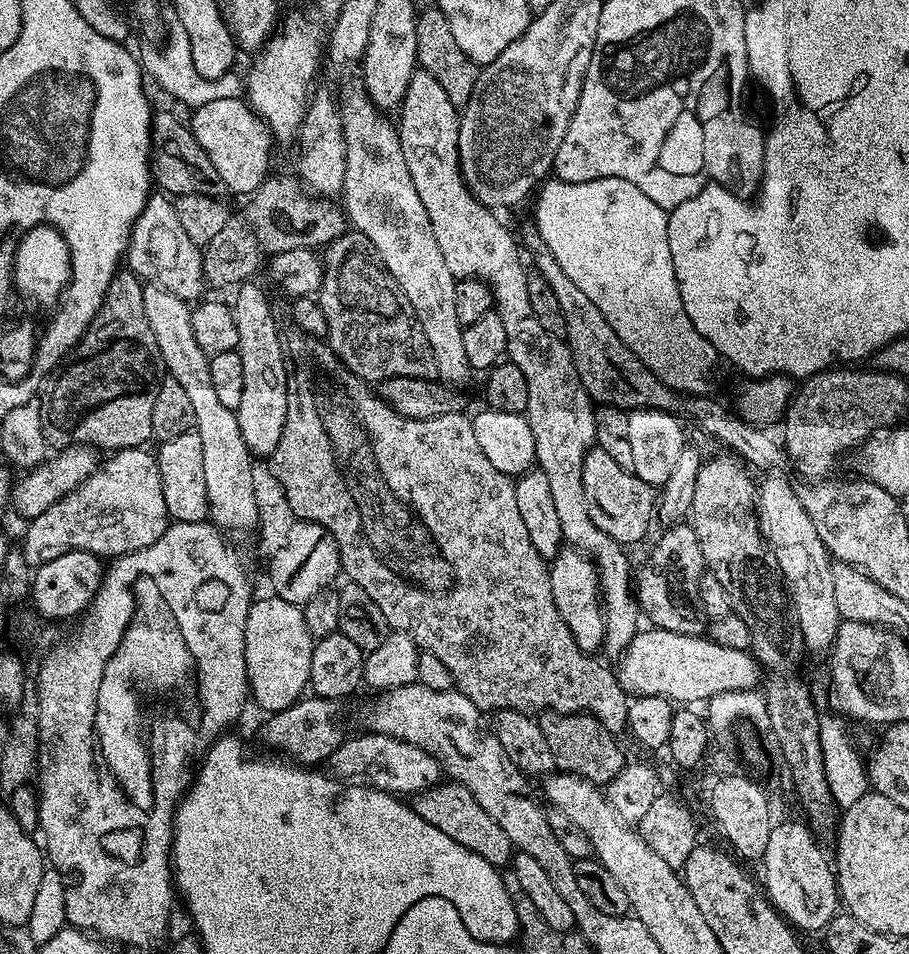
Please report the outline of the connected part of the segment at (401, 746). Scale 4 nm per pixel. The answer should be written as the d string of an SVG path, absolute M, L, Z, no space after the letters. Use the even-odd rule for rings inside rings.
M371 730L365 731L365 733L365 736L349 735L330 754L326 764L333 777L353 784L367 784L369 788L377 788L379 792L393 794L404 794L400 792L417 794L429 786L441 783L440 763L430 754L426 754L426 750L422 750L410 742L390 738L386 734L378 734Z

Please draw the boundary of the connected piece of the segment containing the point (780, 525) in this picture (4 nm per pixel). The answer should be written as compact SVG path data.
M768 474L764 481L759 481L756 493L756 520L760 523L760 532L769 548L774 550L776 564L780 567L780 579L784 581L787 599L790 601L790 612L796 615L795 627L802 634L805 649L811 652L827 653L835 642L841 624L841 616L835 601L835 582L832 577L834 569L828 547L818 538L818 530L814 530L814 522L810 522L810 514L802 510L802 502L798 502L798 494L794 494L792 480L784 474Z

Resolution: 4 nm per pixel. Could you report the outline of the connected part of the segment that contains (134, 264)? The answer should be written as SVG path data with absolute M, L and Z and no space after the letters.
M149 195L142 214L138 214L132 224L126 264L141 281L170 290L170 294L178 294L178 298L183 300L196 302L205 295L204 253L201 245L190 242L186 230L182 230L182 222L178 222L176 205L167 195Z

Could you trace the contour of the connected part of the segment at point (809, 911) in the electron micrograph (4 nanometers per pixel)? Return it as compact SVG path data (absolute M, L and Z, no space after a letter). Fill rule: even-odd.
M784 820L773 823L766 854L762 861L764 880L762 887L777 912L792 925L793 929L816 932L827 928L838 912L838 889L833 865L820 849L821 841L807 823Z

